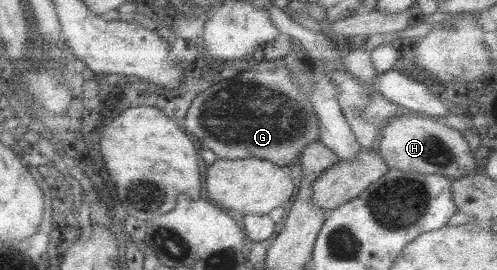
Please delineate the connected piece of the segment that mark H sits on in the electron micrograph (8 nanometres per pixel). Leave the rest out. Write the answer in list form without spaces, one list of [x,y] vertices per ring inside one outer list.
[[[400,113],[388,119],[379,131],[378,155],[387,169],[414,171],[418,174],[440,174],[450,181],[475,170],[472,150],[460,131],[432,122],[428,118]]]

